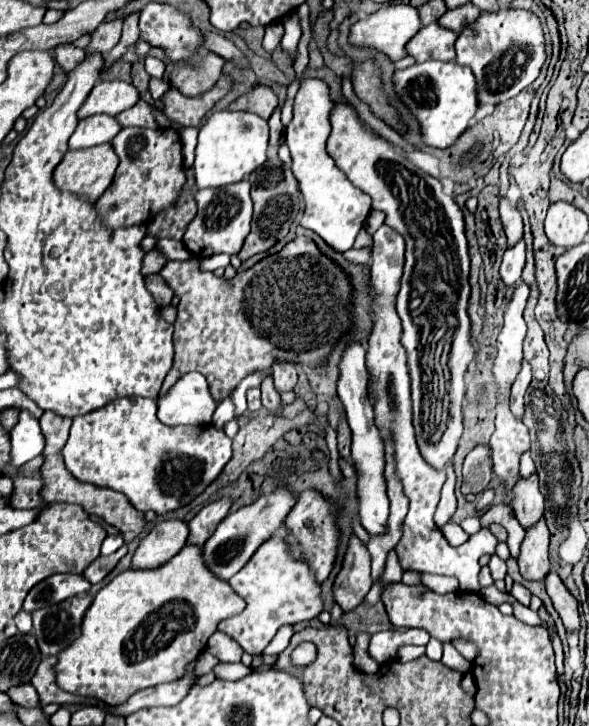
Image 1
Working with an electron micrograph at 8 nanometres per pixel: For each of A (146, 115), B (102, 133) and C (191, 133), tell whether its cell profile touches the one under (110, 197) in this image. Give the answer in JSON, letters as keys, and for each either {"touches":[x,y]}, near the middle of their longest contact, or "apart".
{"A":{"touches":[140,126]},"B":{"touches":[115,134]},"C":{"touches":[181,150]}}

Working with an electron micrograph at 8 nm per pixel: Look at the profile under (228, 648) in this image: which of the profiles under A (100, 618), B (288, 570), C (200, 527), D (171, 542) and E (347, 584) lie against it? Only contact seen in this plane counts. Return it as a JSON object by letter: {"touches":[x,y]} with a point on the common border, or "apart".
{"A":{"touches":[209,638]},"B":{"touches":[232,638]},"C":"apart","D":"apart","E":"apart"}

